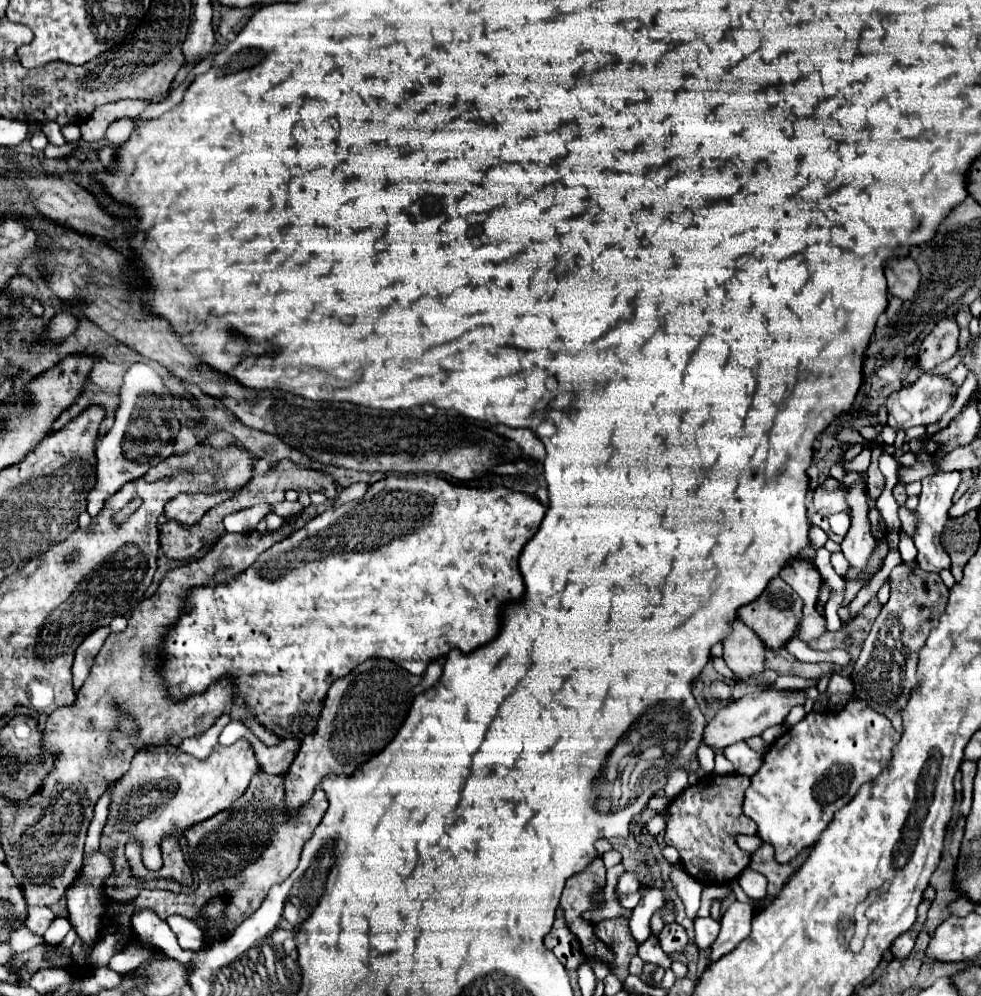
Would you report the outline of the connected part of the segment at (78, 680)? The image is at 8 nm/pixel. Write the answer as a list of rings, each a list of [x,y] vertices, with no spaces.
[[[101,627],[97,631],[93,631],[91,635],[85,637],[85,641],[77,647],[75,653],[75,663],[73,663],[73,685],[75,689],[79,689],[83,685],[83,681],[89,675],[89,669],[93,665],[93,659],[97,657],[103,641],[107,639],[107,635],[111,633],[109,627]]]

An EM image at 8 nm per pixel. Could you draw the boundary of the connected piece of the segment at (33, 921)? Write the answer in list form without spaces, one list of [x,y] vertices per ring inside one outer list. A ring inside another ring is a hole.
[[[29,907],[27,911],[27,927],[37,933],[43,935],[47,931],[47,927],[57,919],[57,915],[49,909],[49,907]]]

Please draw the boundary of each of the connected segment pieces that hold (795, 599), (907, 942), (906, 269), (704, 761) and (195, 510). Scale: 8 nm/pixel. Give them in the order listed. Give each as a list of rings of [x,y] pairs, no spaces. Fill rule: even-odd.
[[[775,577],[767,585],[763,595],[759,599],[755,599],[753,603],[741,607],[737,615],[749,629],[753,629],[757,633],[757,637],[763,641],[763,645],[767,649],[781,651],[787,645],[787,641],[791,637],[795,637],[795,629],[803,619],[803,603],[801,603],[799,595],[781,577]]]
[[[907,931],[907,933],[903,933],[897,941],[895,941],[895,945],[891,947],[891,953],[893,953],[893,957],[897,957],[897,959],[905,959],[907,955],[909,955],[909,951],[911,951],[911,947],[915,945],[915,939],[917,939],[917,935],[913,933],[913,931]]]
[[[911,257],[889,259],[885,263],[885,277],[889,293],[901,301],[913,299],[921,283],[921,271]]]
[[[701,745],[701,747],[697,749],[697,757],[699,757],[701,767],[703,767],[707,773],[713,773],[713,759],[715,759],[713,749],[707,747],[707,745]]]
[[[181,493],[165,505],[165,517],[173,519],[173,521],[179,521],[179,523],[185,523],[185,525],[193,525],[211,507],[213,507],[213,495]]]

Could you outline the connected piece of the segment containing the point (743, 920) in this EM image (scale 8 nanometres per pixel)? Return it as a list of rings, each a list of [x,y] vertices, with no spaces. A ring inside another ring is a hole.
[[[735,901],[721,917],[721,933],[709,949],[709,965],[733,951],[751,933],[753,909],[749,903]]]

